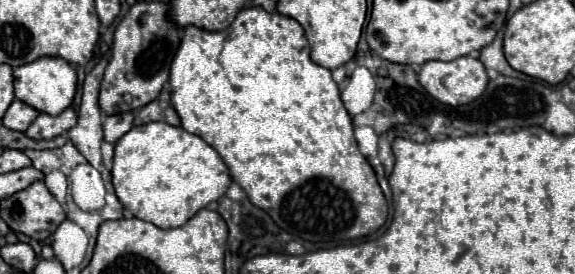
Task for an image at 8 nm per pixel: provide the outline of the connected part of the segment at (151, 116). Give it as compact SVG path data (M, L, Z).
M163 90L157 100L153 100L151 104L147 104L145 108L141 108L135 114L135 126L141 126L141 124L153 122L153 120L161 120L161 122L167 122L171 126L179 126L179 116L171 104L169 90Z

